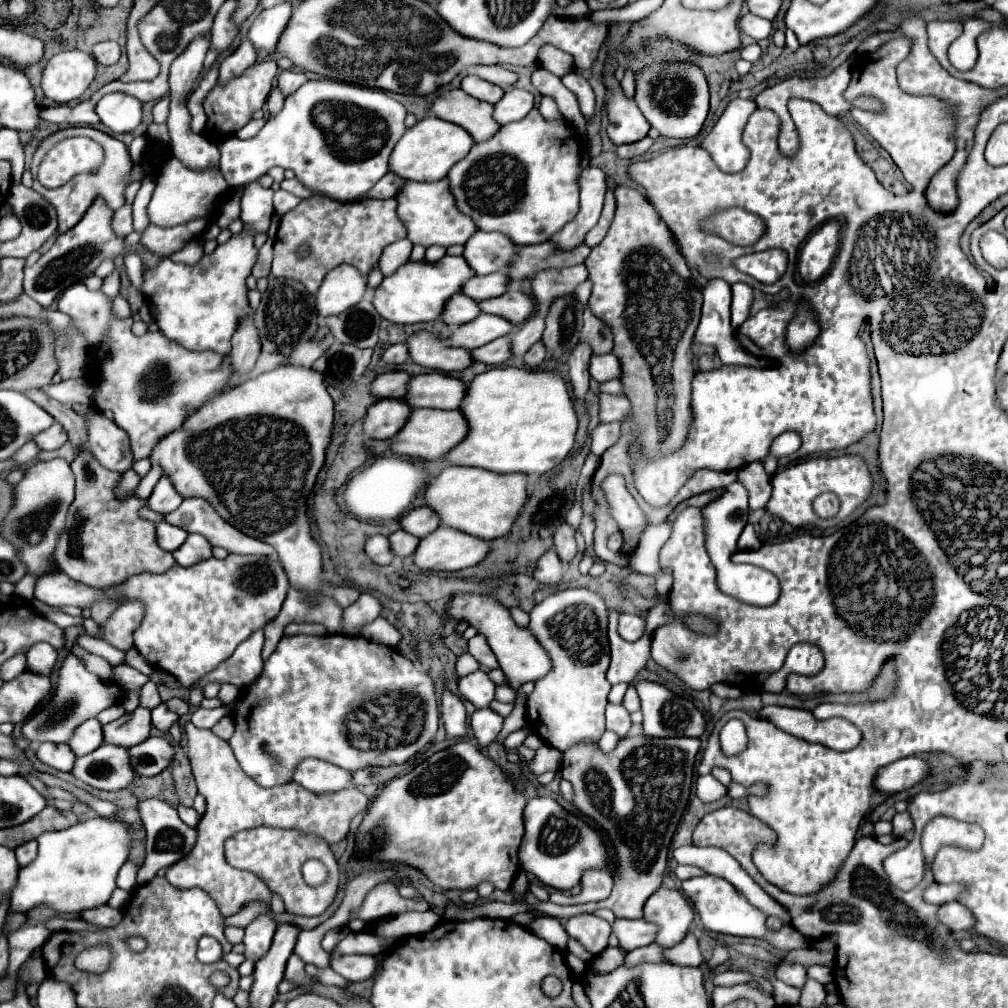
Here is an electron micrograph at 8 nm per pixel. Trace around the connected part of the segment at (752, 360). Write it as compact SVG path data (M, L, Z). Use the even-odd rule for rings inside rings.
M709 280L703 288L703 308L701 308L701 322L695 332L693 344L707 344L717 350L721 364L725 366L763 366L759 358L749 354L741 342L733 336L731 320L729 320L729 304L731 304L731 286L725 280Z

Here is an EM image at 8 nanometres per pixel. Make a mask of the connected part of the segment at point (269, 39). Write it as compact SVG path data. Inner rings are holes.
M277 4L269 10L263 10L251 24L249 28L249 40L255 44L255 48L259 50L257 62L261 62L261 58L273 54L275 44L283 32L283 28L287 26L287 20L291 18L291 4Z

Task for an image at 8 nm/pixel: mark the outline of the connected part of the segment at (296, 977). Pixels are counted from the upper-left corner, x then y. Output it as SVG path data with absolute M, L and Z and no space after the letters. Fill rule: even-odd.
M291 954L291 958L289 958L289 962L287 962L287 970L285 970L285 978L289 978L289 980L293 980L297 986L305 986L311 978L307 978L305 976L305 970L303 970L303 960L301 958L297 958L295 954Z

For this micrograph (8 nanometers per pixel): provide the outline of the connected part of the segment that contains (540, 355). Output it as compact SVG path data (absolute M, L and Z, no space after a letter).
M541 342L539 344L535 344L535 348L531 348L527 354L525 354L525 364L531 368L531 370L535 370L535 368L539 368L539 364L545 360L545 356L547 356L547 350L543 350L543 346L541 346Z

